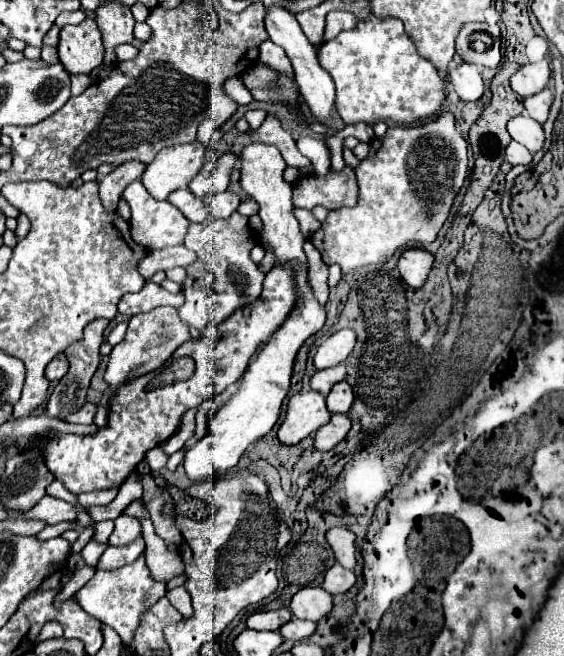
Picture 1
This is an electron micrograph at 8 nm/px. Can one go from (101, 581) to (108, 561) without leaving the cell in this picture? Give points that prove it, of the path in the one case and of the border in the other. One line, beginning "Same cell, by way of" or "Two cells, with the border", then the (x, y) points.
Two cells, with the border (96, 571), (117, 570), (122, 566), (127, 566), (145, 551)

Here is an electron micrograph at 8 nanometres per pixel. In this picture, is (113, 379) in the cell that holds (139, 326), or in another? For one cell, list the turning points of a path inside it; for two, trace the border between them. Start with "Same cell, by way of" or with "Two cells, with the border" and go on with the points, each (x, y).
Same cell, by way of (139, 344), (114, 377)

